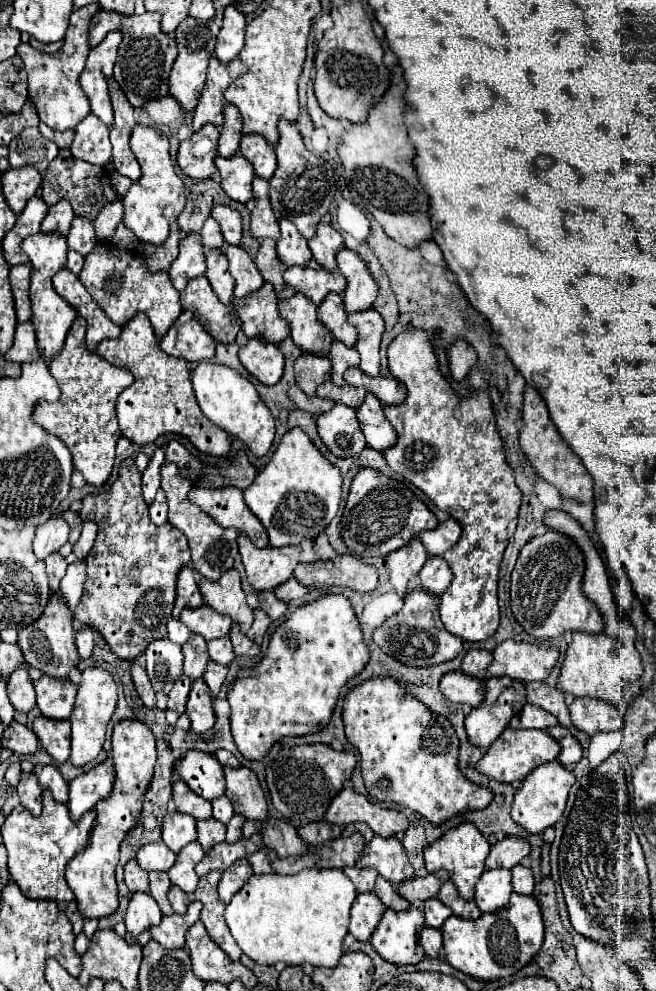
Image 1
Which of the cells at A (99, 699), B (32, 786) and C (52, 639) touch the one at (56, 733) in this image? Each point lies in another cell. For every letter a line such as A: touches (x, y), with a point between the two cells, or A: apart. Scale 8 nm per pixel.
A: touches (70, 739)
B: apart
C: apart

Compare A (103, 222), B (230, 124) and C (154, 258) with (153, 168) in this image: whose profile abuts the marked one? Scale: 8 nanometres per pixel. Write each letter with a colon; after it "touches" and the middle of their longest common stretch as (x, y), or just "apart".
A: touches (123, 209)
B: apart
C: touches (161, 242)

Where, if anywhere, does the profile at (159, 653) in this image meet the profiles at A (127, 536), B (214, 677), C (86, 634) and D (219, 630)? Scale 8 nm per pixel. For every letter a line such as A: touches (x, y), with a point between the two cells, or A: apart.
A: touches (152, 640)
B: apart
C: apart
D: apart

